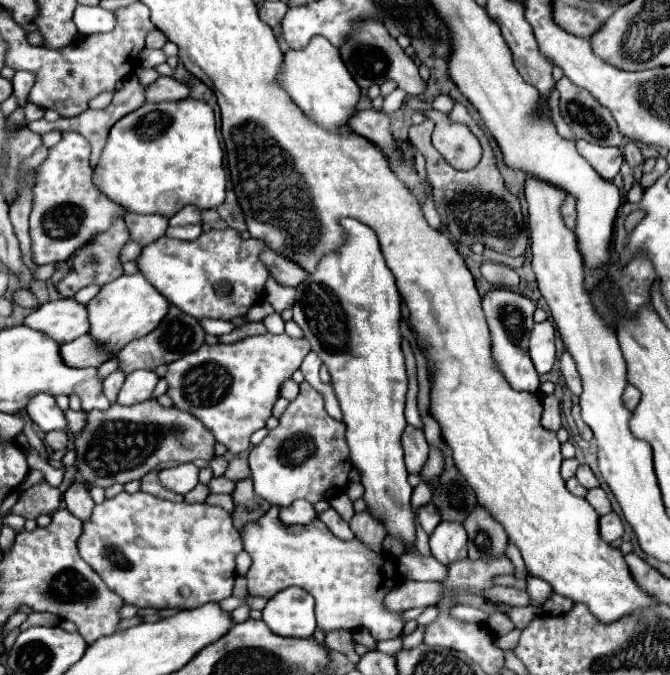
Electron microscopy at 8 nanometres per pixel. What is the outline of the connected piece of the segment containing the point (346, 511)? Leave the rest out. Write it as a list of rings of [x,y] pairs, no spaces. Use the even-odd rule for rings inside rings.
[[[340,494],[340,496],[332,498],[332,500],[330,500],[330,506],[332,506],[332,508],[334,508],[346,522],[352,520],[354,508],[352,508],[352,500],[350,500],[346,494]]]

